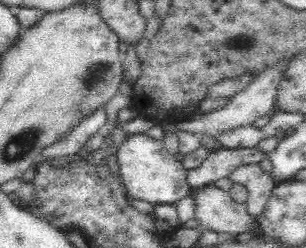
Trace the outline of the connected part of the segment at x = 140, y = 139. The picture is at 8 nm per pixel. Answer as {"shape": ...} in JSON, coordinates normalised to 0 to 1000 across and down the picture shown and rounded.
{"shape":[[[480,532],[408,548],[376,629],[395,738],[418,790],[435,802],[490,815],[497,827],[569,823],[588,798],[618,786],[631,758],[608,726],[614,685],[605,685],[595,653],[539,601],[529,565],[500,560]]]}

